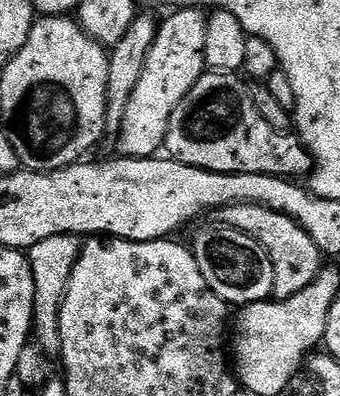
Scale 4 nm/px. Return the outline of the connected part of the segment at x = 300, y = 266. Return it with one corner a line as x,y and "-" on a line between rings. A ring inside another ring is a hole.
231,204
228,208
220,209
219,216
224,227
234,228
255,238
255,242
267,250
273,267
273,296
276,299
286,300
299,294
299,290
307,290
307,286
311,286
311,282
315,282
321,273
323,254
315,246
311,234
307,234
307,230
303,230
303,226
299,226
287,214
258,204

